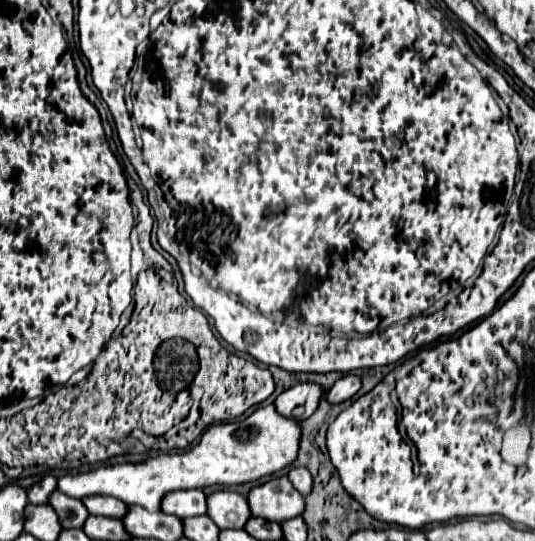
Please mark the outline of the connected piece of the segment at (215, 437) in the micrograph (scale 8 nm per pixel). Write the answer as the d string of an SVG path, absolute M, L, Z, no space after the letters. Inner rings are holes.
M267 405L255 409L243 421L211 425L203 433L201 441L185 453L161 455L137 465L107 465L87 473L63 475L57 487L59 491L75 499L91 495L109 495L127 505L141 505L151 511L161 511L161 501L171 491L203 489L207 485L239 485L259 481L261 477L291 467L299 453L299 437L299 423L295 419L279 415L275 405Z

